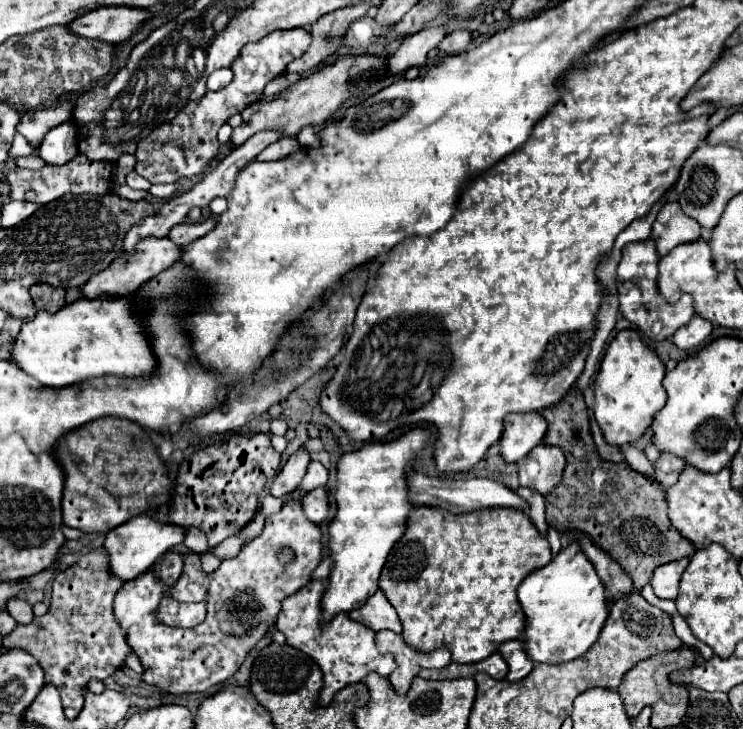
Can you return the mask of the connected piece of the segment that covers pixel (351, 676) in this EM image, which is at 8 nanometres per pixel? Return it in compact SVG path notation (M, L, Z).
M310 581L306 587L296 591L294 595L286 597L282 601L282 611L278 613L278 621L276 621L276 629L280 633L284 633L286 643L292 645L294 649L308 653L308 657L312 657L318 663L318 667L322 669L324 687L318 697L320 705L328 705L342 687L362 681L372 671L378 673L380 677L388 677L396 669L392 655L378 653L376 641L374 641L376 633L372 629L364 627L358 621L352 621L344 613L336 615L330 623L320 621L320 615L322 615L320 599L326 591L326 585L328 585L328 581Z

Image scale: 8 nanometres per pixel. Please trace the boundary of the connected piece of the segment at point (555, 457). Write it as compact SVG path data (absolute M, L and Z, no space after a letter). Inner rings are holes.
M538 445L532 453L520 463L520 485L530 487L544 497L558 485L566 459L558 447Z

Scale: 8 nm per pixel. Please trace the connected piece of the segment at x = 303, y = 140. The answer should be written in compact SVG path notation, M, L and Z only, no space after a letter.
M304 127L298 135L298 141L302 147L312 147L312 149L320 149L320 137L318 131L314 127Z

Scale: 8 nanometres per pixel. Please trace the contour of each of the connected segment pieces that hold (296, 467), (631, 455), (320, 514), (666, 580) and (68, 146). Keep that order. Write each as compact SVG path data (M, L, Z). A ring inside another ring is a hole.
M300 447L300 449L288 459L288 463L280 469L280 473L276 475L276 479L272 481L270 495L282 497L282 495L294 491L296 485L302 481L308 463L310 463L310 453L308 453L304 447Z
M632 445L622 447L622 451L624 451L624 455L626 455L628 465L630 465L634 471L638 471L638 473L654 479L654 467L652 467L652 463L646 459L646 455L644 455L642 451L638 451L638 449L632 447Z
M314 489L302 499L302 509L312 523L322 523L328 517L328 497L326 489Z
M688 557L680 559L680 561L672 561L666 565L660 565L654 575L652 575L652 587L656 597L660 599L676 599L678 595L678 583L680 577L684 573L684 569L688 567Z
M66 121L46 133L38 147L38 155L48 165L64 165L72 157L78 155L78 143L76 143L76 127L72 121Z

